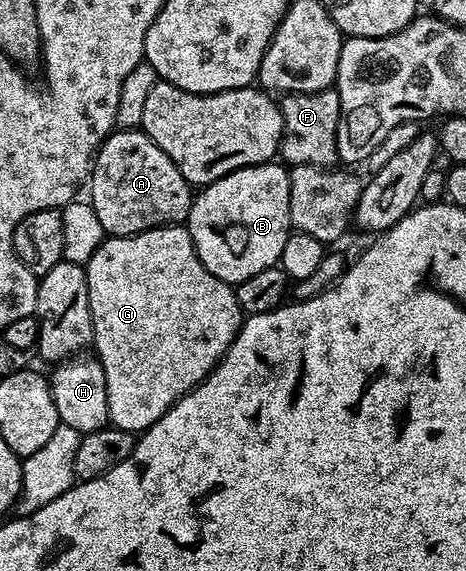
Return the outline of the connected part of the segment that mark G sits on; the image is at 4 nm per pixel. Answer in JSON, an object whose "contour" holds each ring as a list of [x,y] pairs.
{"contour":[[[185,226],[152,228],[134,236],[109,236],[101,241],[95,254],[91,254],[84,269],[87,274],[87,290],[89,291],[91,318],[93,319],[92,347],[97,348],[95,356],[101,361],[103,374],[107,378],[109,424],[124,432],[140,434],[150,428],[156,420],[163,418],[163,414],[167,414],[167,410],[171,410],[173,405],[178,404],[192,388],[203,383],[209,377],[210,370],[225,357],[231,342],[235,342],[243,323],[243,313],[234,292],[234,285],[215,278],[215,274],[211,274],[211,270],[207,270],[207,266],[203,266],[203,262],[197,256],[189,229]]]}

